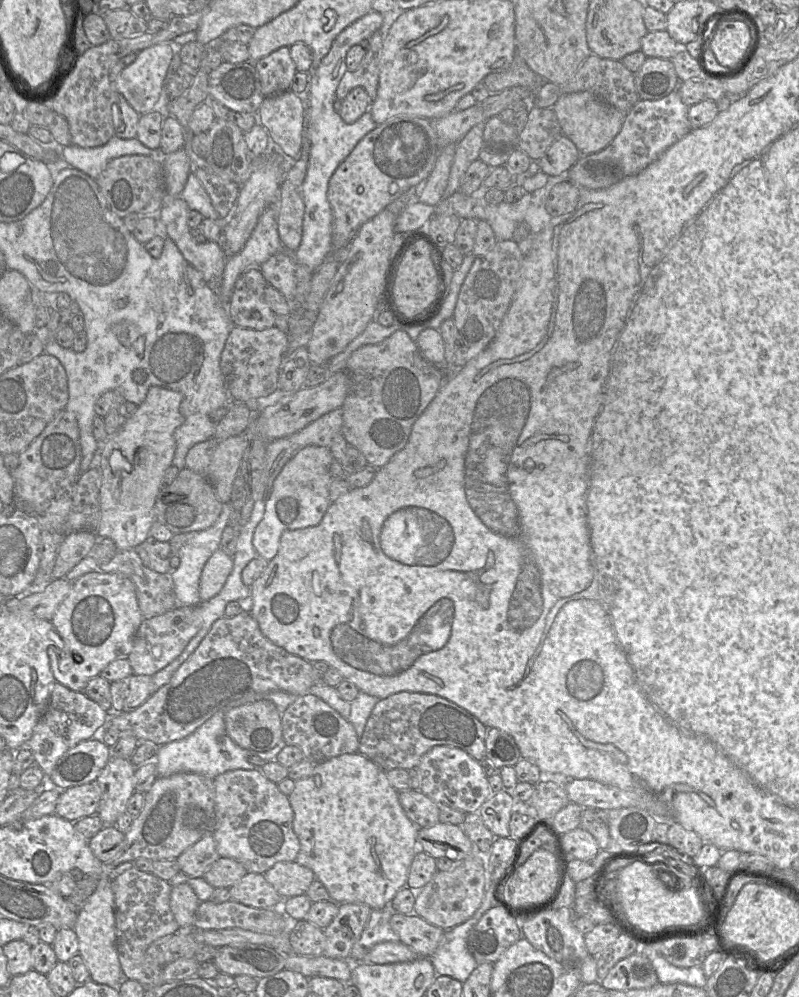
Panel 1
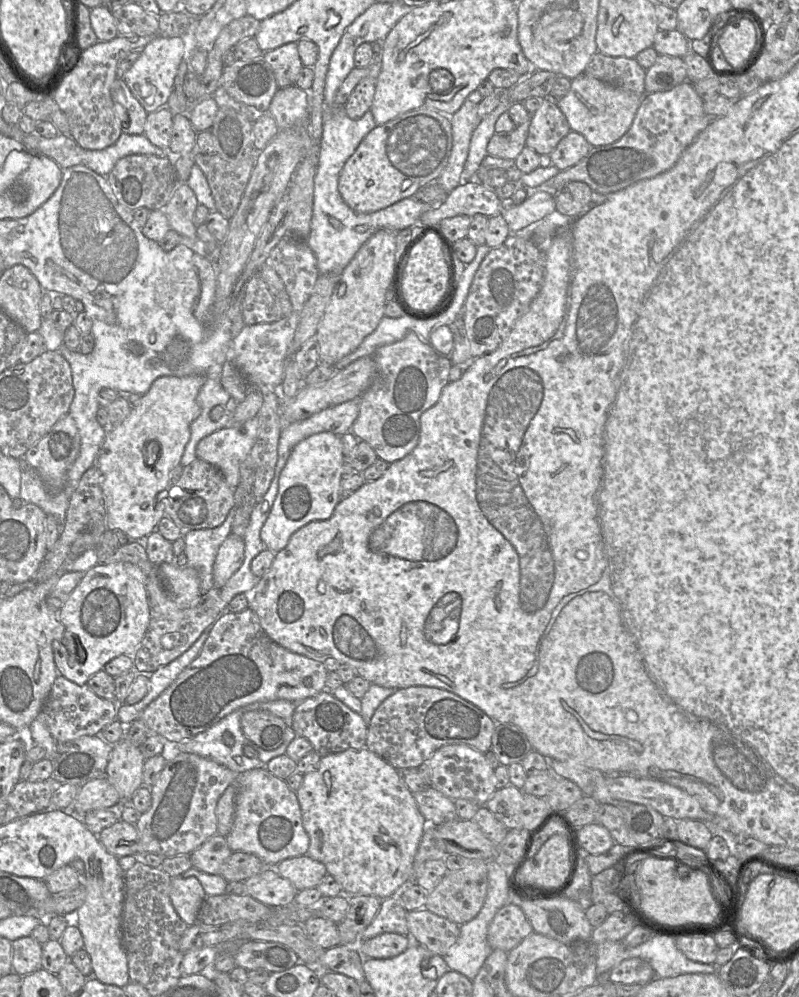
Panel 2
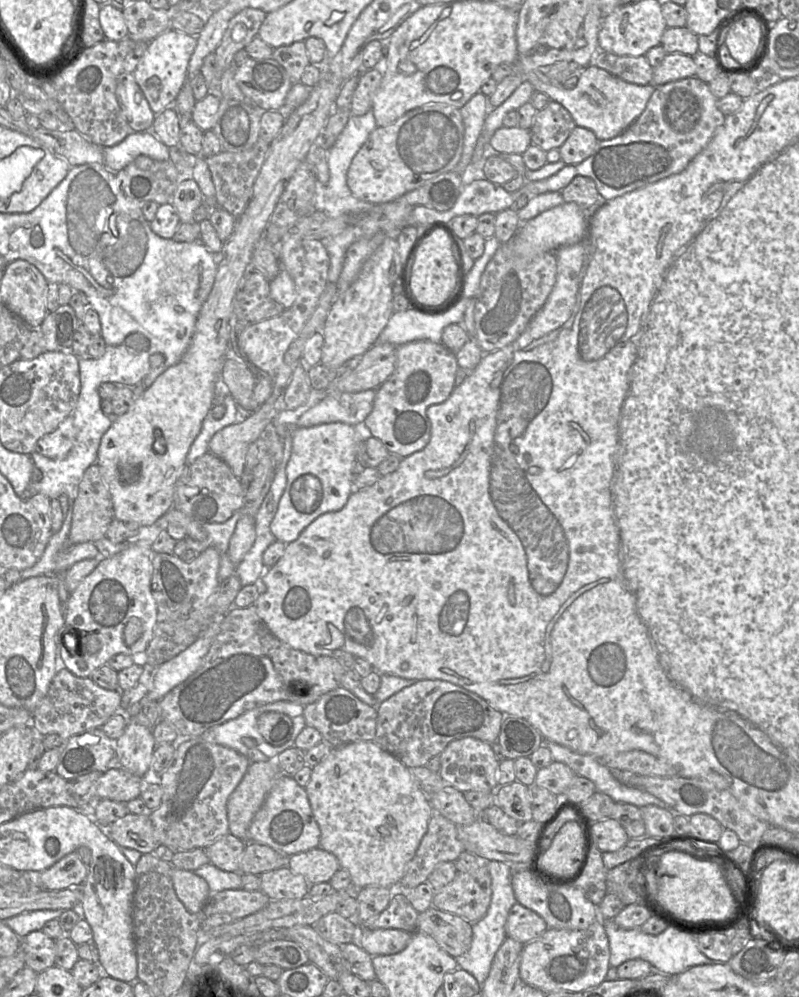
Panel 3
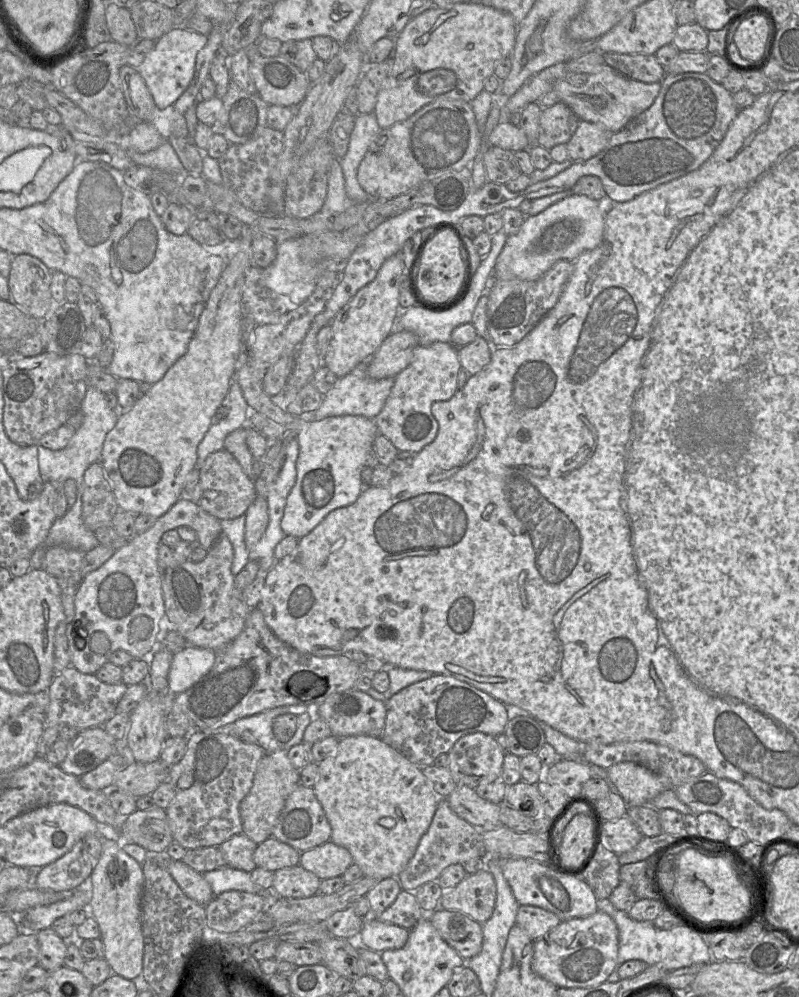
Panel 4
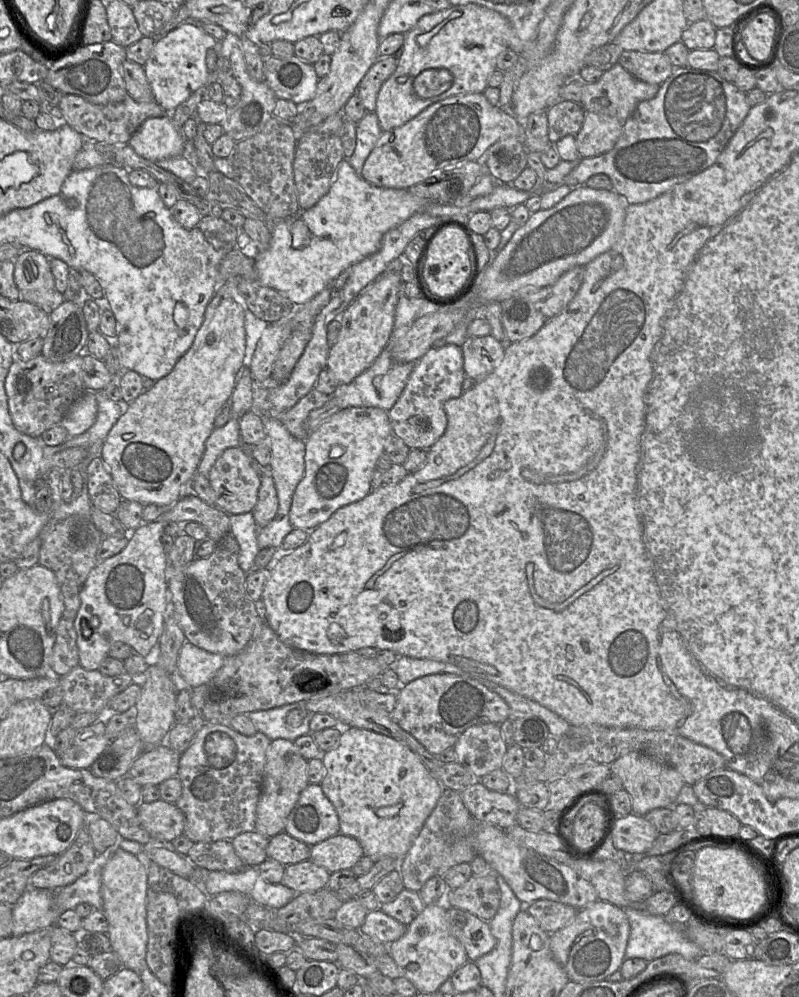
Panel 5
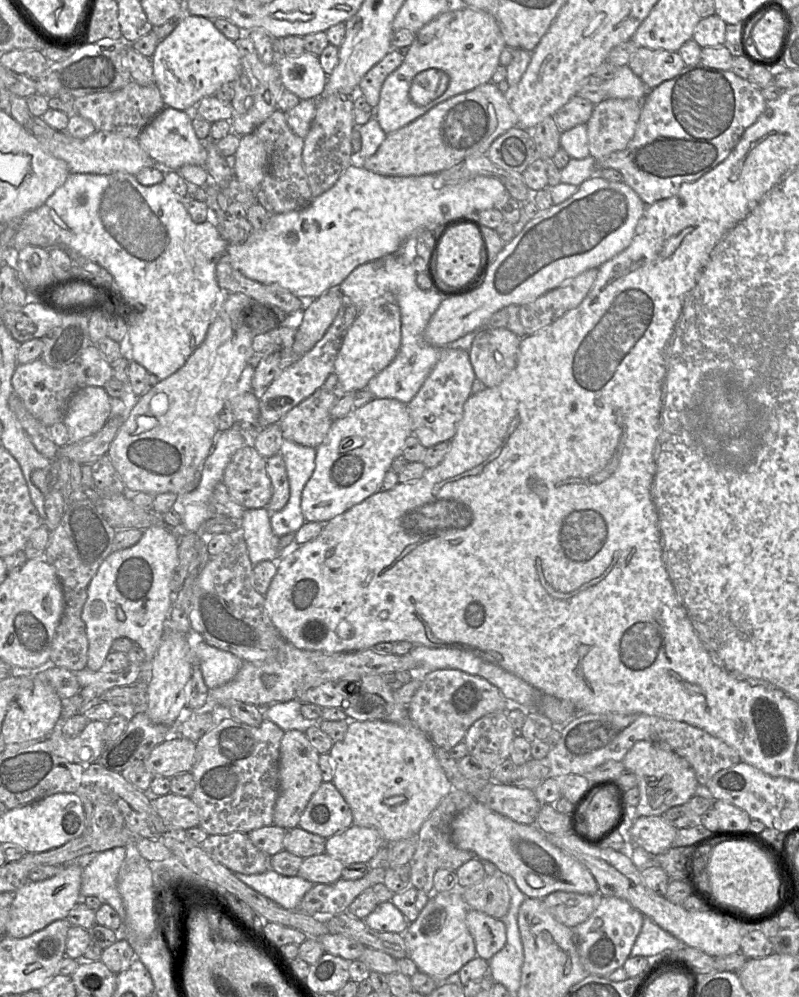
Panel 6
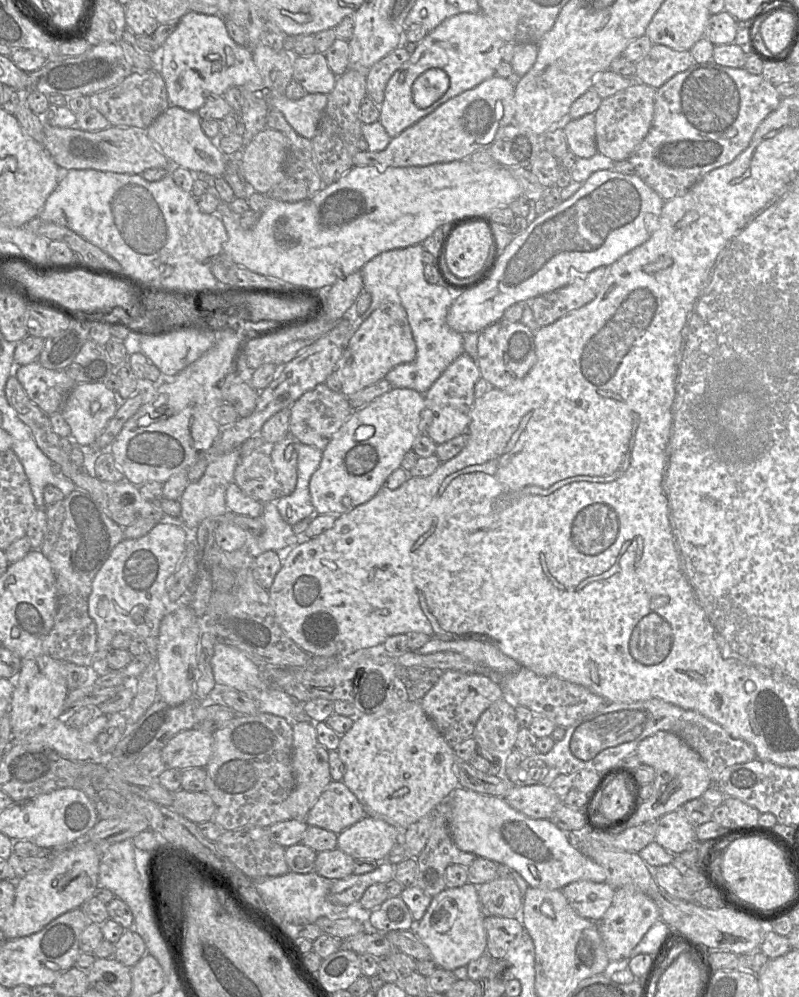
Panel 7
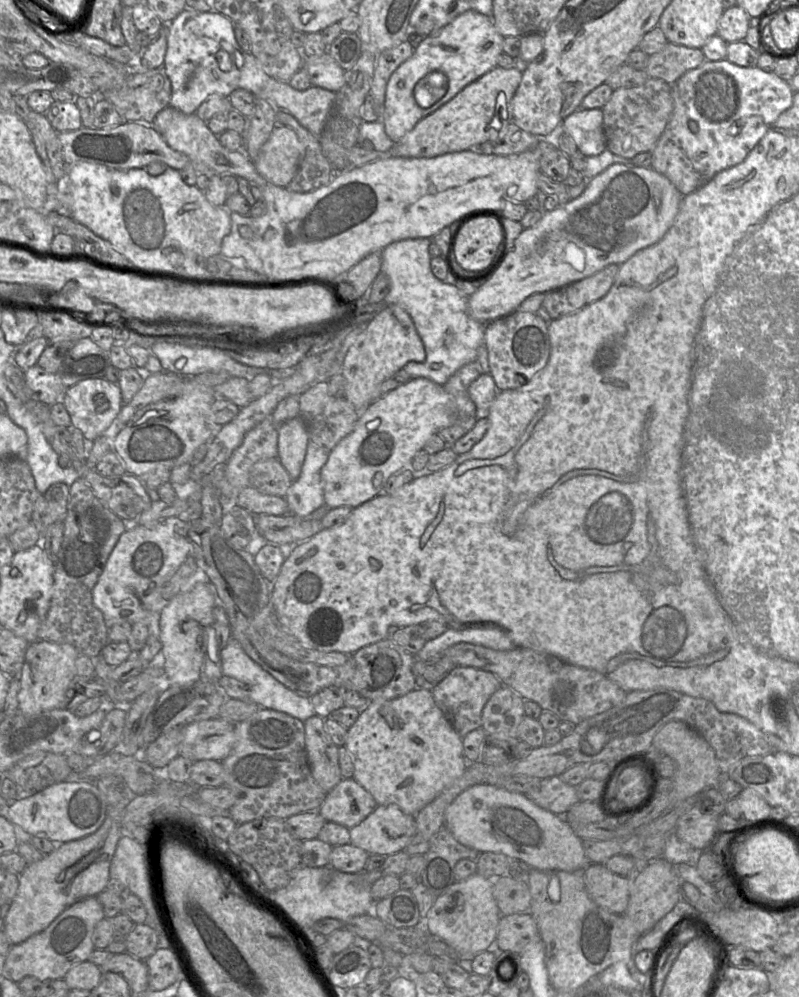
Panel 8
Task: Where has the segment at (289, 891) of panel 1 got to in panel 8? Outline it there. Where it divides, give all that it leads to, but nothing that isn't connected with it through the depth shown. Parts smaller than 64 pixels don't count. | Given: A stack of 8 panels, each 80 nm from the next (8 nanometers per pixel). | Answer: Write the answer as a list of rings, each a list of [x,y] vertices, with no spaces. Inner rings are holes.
[[[397,805],[377,806],[361,823],[349,829],[350,844],[371,854],[390,856],[403,851],[416,837],[415,816],[404,813]]]

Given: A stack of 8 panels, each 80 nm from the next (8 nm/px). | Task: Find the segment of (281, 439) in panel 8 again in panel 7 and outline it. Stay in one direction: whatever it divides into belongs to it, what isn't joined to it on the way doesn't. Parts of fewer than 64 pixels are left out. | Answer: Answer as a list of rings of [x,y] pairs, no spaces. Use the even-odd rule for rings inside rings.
[[[288,434],[271,446],[269,456],[282,486],[282,497],[290,495],[296,488],[299,443],[293,435]]]

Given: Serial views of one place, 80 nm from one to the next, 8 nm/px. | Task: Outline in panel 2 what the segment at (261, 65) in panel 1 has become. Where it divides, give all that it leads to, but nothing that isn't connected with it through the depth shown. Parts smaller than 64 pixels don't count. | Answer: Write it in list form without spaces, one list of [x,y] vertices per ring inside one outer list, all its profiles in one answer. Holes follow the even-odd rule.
[[[287,43],[267,51],[263,59],[271,67],[279,89],[294,85],[303,67],[297,43]]]

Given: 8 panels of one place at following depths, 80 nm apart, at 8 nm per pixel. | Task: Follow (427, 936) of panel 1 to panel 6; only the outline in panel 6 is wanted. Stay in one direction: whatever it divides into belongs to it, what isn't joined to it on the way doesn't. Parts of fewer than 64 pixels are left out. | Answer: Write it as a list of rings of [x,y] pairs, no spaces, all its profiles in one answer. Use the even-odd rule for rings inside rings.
[[[469,909],[466,923],[475,943],[476,956],[488,961],[506,944],[506,928],[501,919]]]

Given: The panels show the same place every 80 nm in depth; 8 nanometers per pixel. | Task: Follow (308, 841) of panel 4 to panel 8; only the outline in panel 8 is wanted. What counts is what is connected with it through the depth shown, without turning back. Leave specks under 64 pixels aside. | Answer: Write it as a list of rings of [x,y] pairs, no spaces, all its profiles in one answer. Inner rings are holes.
[[[347,778],[327,793],[318,811],[326,822],[350,829],[361,823],[376,807],[373,796],[353,778]]]

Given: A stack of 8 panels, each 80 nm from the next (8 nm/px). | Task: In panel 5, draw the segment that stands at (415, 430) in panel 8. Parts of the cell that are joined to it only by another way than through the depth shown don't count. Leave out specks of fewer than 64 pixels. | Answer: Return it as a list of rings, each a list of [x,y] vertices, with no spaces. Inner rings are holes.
[[[376,407],[341,409],[305,440],[305,473],[298,484],[290,510],[290,522],[296,529],[314,530],[326,522],[338,509],[357,502],[373,489],[372,477],[376,462],[384,450],[388,437],[393,434],[388,411]]]

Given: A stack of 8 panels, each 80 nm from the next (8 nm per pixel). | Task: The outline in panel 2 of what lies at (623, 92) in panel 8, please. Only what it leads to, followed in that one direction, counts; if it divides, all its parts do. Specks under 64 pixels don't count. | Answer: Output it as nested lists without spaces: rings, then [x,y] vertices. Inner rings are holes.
[[[570,131],[549,155],[552,165],[560,171],[579,163],[592,149],[592,145],[579,133]]]

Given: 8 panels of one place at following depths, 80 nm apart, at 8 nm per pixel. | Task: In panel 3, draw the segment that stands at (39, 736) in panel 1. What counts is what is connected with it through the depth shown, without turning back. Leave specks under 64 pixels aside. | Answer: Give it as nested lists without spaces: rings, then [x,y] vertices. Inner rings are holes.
[[[59,667],[49,685],[47,693],[32,712],[33,727],[42,736],[57,734],[64,740],[91,729],[102,728],[112,716],[120,711],[121,696],[122,693],[119,689],[107,690],[101,688],[90,677],[77,677],[68,669]]]

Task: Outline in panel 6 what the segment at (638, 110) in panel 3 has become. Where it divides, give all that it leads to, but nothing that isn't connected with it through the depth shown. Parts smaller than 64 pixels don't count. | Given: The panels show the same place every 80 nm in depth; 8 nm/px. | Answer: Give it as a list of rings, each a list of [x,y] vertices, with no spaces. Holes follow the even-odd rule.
[[[627,65],[618,67],[614,77],[604,81],[602,89],[607,93],[607,99],[643,100],[650,91],[645,83]]]

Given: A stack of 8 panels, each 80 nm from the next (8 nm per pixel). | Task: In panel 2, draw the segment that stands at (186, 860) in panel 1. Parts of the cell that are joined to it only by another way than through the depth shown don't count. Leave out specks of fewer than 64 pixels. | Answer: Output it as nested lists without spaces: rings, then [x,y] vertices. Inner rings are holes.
[[[215,834],[194,850],[190,857],[194,868],[208,874],[219,875],[223,864],[231,854],[226,837]]]

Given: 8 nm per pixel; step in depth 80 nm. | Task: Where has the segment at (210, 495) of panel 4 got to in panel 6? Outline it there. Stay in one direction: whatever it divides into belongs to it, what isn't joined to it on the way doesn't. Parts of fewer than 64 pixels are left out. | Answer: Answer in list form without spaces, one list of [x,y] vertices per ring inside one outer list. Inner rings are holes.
[[[246,443],[225,468],[222,482],[230,496],[245,509],[266,507],[271,500],[273,487],[266,463],[255,447]]]

